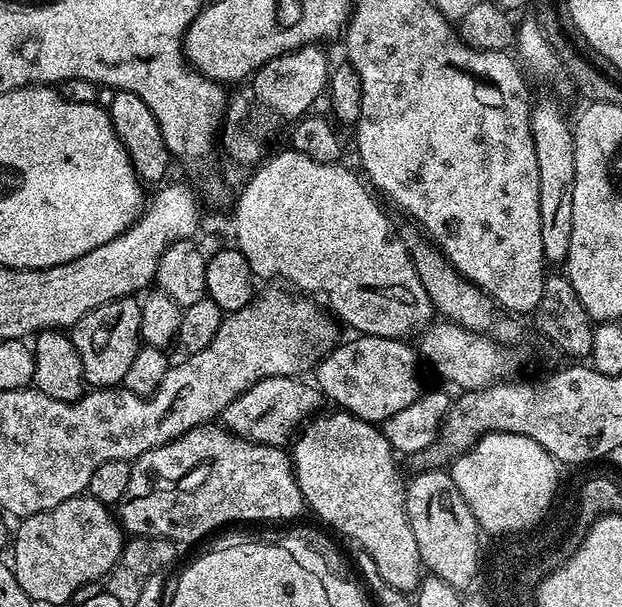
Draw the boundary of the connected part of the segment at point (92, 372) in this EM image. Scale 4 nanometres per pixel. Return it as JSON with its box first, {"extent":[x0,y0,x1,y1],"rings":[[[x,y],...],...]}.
{"extent":[71,296,142,389],"rings":[[[131,296],[111,300],[90,310],[71,329],[72,345],[78,350],[78,358],[82,362],[85,385],[93,389],[123,385],[126,370],[130,370],[134,354],[138,354],[138,350],[142,347],[140,305],[141,301]]]}

